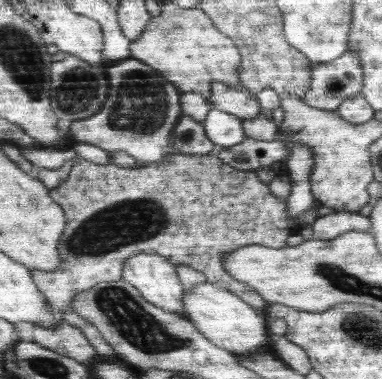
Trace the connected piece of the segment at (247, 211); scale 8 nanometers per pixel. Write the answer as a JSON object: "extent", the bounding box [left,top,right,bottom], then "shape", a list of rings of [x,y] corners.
{"extent":[30,153,324,312],"shape":[[[177,153],[177,157],[167,157],[165,161],[141,165],[143,166],[124,168],[114,164],[101,165],[81,160],[77,165],[73,165],[68,179],[63,184],[50,189],[52,199],[64,207],[68,217],[67,227],[59,241],[63,263],[59,269],[53,271],[30,269],[41,293],[48,300],[48,307],[55,312],[66,312],[77,294],[102,282],[121,280],[129,257],[154,253],[166,257],[176,266],[191,266],[205,275],[207,283],[233,291],[253,307],[267,309],[271,303],[261,297],[260,293],[253,292],[249,284],[237,280],[225,268],[224,259],[239,247],[285,247],[285,239],[289,235],[299,233],[299,229],[304,227],[313,226],[320,219],[316,209],[324,205],[314,200],[309,210],[293,219],[287,199],[273,194],[271,187],[260,181],[255,172],[238,171],[233,166],[222,163],[215,154],[191,156]]]}

